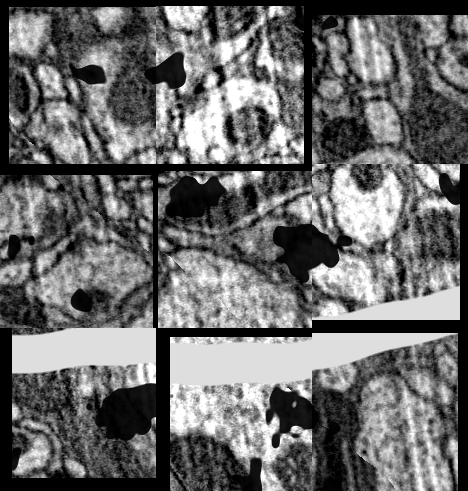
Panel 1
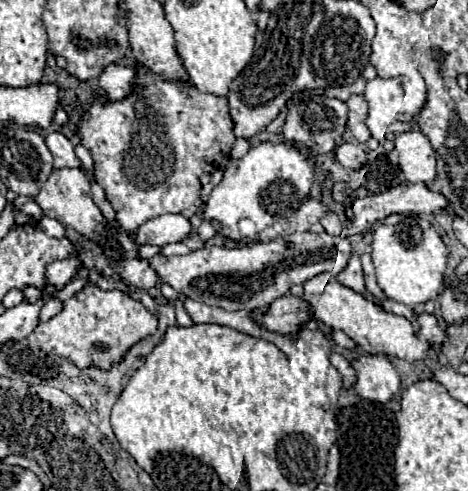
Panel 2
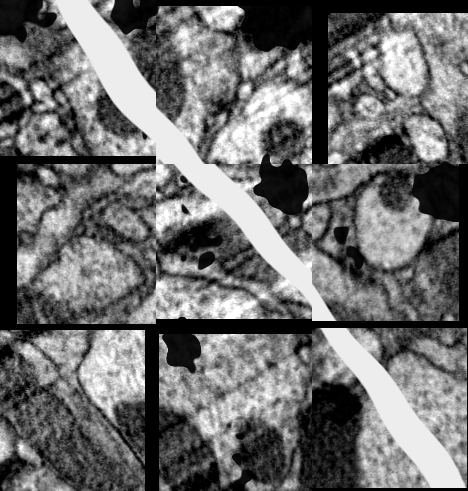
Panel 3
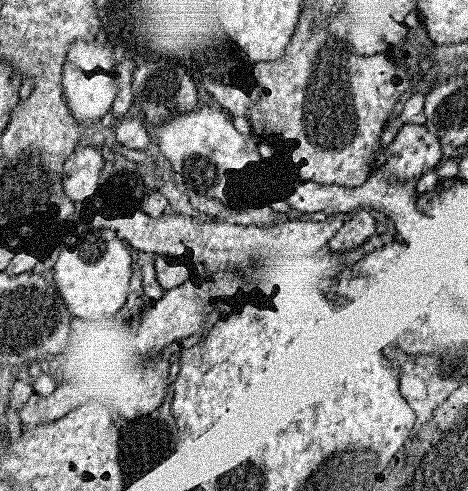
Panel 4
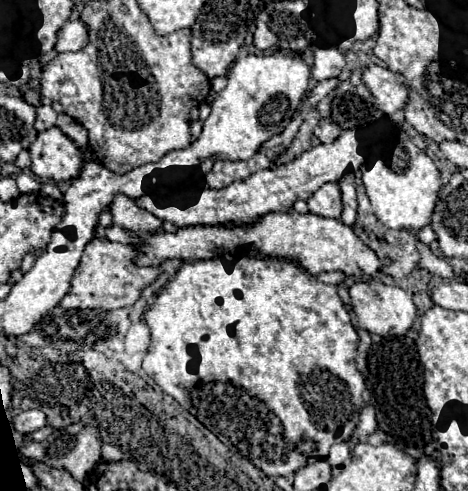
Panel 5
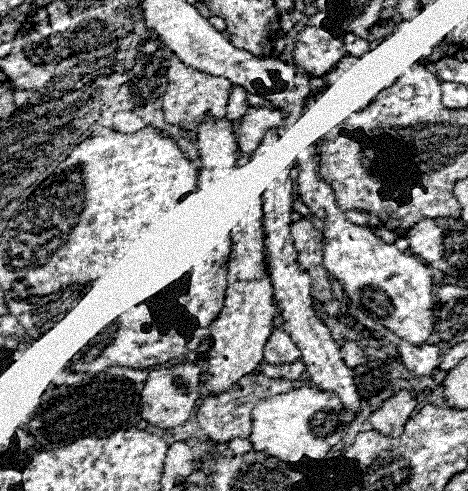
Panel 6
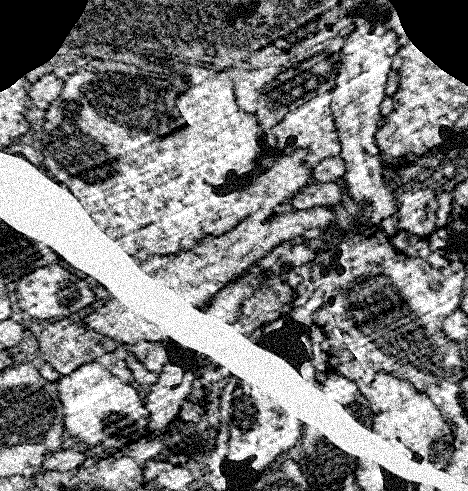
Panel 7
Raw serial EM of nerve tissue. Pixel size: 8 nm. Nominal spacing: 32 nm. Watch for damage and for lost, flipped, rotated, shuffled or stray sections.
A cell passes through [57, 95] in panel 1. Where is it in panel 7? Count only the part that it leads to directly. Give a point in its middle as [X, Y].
[437, 241]

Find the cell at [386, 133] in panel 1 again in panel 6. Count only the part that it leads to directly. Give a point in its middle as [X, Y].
[388, 419]

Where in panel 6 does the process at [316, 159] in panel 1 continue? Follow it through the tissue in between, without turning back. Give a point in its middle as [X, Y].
[351, 353]

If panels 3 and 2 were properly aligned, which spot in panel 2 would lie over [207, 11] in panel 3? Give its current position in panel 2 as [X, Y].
[197, 74]

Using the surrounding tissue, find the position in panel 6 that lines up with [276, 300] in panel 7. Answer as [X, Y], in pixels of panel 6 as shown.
[307, 234]

